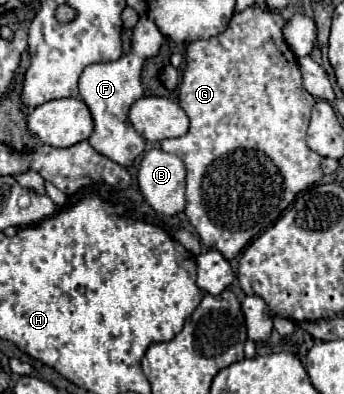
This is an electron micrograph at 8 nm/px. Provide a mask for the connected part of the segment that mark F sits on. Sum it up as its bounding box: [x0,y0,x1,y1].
[79,16,163,166]

